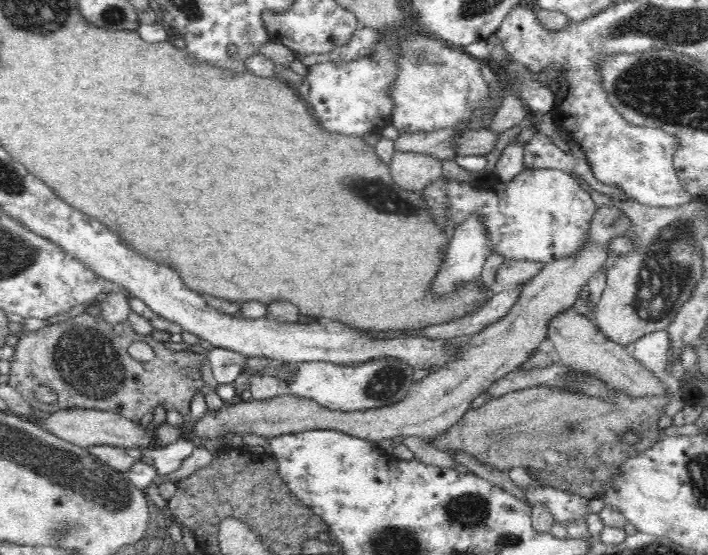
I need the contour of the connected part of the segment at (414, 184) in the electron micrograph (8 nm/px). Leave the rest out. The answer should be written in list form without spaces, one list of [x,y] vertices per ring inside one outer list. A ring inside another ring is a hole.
[[[395,154],[389,173],[398,188],[417,192],[443,173],[440,162],[439,159],[422,154]]]

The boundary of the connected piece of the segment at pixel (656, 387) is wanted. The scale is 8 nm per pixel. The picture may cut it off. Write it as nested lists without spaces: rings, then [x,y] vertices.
[[[574,307],[556,313],[548,323],[547,338],[555,346],[555,352],[559,356],[558,362],[562,366],[582,369],[598,375],[600,380],[632,397],[646,395],[663,395],[666,385],[660,382],[655,375],[640,364],[629,353],[628,348],[608,340],[593,325],[588,316],[578,312]]]

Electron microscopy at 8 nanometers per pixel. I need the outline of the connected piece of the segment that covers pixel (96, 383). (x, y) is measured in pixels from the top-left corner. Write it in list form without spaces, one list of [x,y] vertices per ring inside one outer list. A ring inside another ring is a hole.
[[[82,313],[57,325],[46,325],[37,331],[24,329],[17,334],[18,342],[14,354],[9,360],[9,385],[16,388],[23,400],[44,412],[58,409],[94,409],[102,412],[113,412],[139,421],[146,414],[154,414],[162,408],[167,414],[176,411],[186,416],[190,412],[190,404],[196,394],[204,388],[202,366],[206,362],[207,353],[194,351],[169,350],[163,342],[156,341],[151,335],[134,333],[130,321],[124,320],[116,326],[105,324],[99,315]],[[144,341],[152,346],[155,357],[147,363],[136,361],[128,351],[132,342]],[[45,386],[56,394],[55,403],[41,403],[36,398],[36,388]]]

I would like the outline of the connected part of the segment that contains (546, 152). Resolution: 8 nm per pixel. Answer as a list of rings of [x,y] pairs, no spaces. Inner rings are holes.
[[[538,129],[535,135],[529,138],[529,142],[524,147],[525,168],[548,167],[549,169],[563,170],[571,174],[575,179],[577,178],[577,180],[584,180],[600,194],[606,194],[609,197],[616,196],[616,194],[624,194],[624,189],[618,187],[618,185],[607,185],[598,182],[584,158],[578,158],[578,156],[558,148],[550,139],[550,136],[544,134],[542,130]]]

